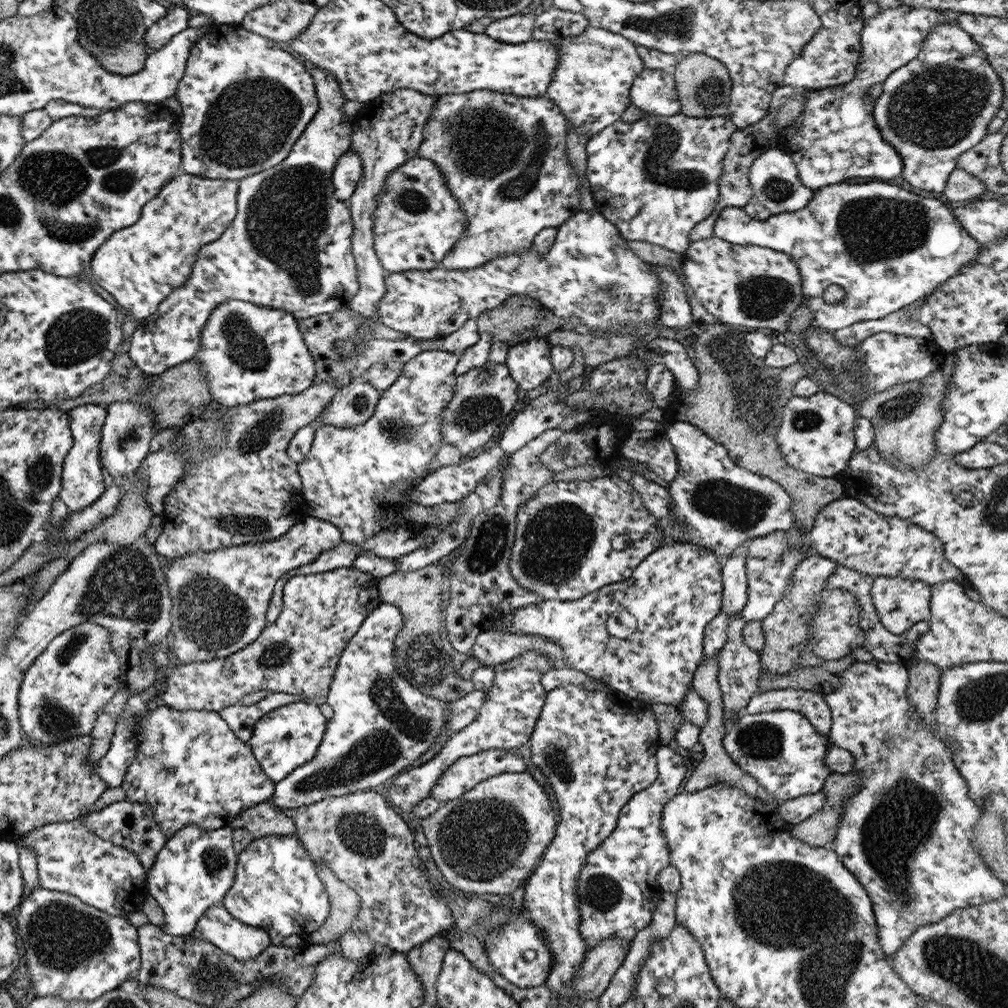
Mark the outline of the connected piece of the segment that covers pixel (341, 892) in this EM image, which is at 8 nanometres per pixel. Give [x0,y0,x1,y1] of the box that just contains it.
[306,857,361,945]

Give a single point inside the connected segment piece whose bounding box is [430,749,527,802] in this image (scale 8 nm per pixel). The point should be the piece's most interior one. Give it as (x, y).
(466, 772)

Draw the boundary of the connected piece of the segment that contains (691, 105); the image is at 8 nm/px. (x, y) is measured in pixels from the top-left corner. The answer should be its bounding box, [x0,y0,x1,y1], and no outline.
[671,52,732,117]

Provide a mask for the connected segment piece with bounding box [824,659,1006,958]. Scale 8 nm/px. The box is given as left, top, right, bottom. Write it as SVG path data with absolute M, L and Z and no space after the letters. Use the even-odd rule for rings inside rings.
M872 659L855 661L836 675L840 683L824 696L833 720L827 738L834 747L848 750L854 756L854 768L850 773L859 777L859 788L843 804L831 848L866 889L873 904L880 946L891 958L921 926L942 921L958 907L998 899L1004 895L1006 886L977 856L971 844L980 810L968 797L967 783L954 764L952 750L916 719L916 709L906 695L907 668L902 664ZM934 754L938 760L944 760L946 770L928 778L932 772L926 770L924 762Z

